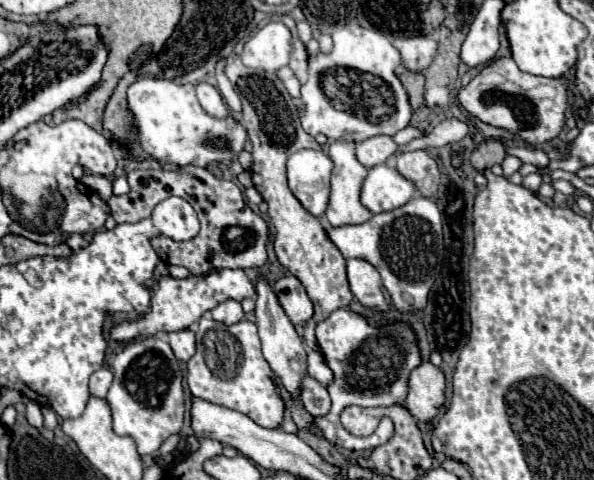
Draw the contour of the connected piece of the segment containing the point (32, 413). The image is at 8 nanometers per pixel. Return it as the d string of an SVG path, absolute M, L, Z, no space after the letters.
M28 402L26 404L26 418L28 418L28 422L30 422L30 426L34 426L34 428L44 428L44 416L42 416L42 410L40 410L40 406L36 404L36 402Z

